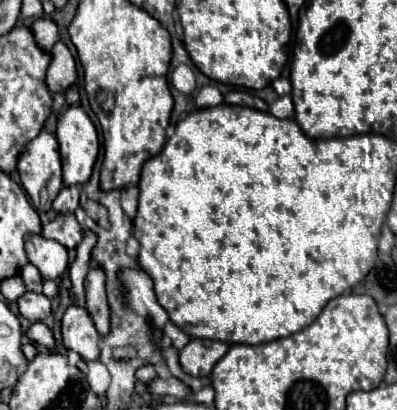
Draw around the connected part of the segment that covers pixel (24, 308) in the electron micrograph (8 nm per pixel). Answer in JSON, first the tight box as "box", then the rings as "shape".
{"box":[16,291,50,323],"shape":[[[26,291],[16,303],[18,303],[20,315],[32,323],[42,321],[44,317],[50,315],[50,299],[42,293],[28,293]]]}

